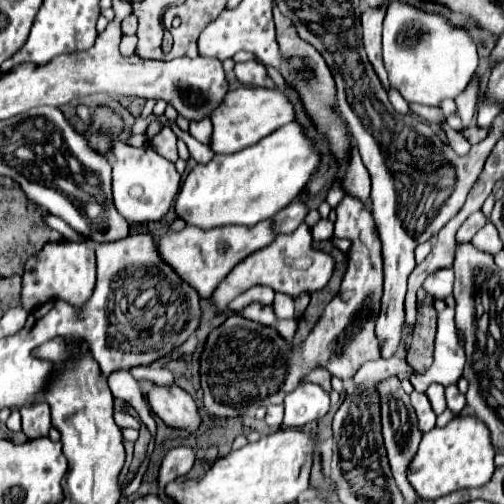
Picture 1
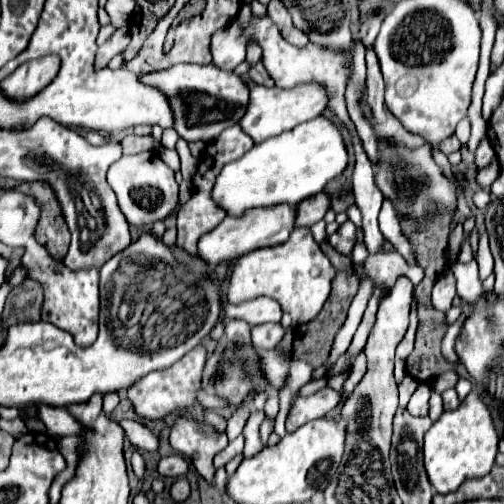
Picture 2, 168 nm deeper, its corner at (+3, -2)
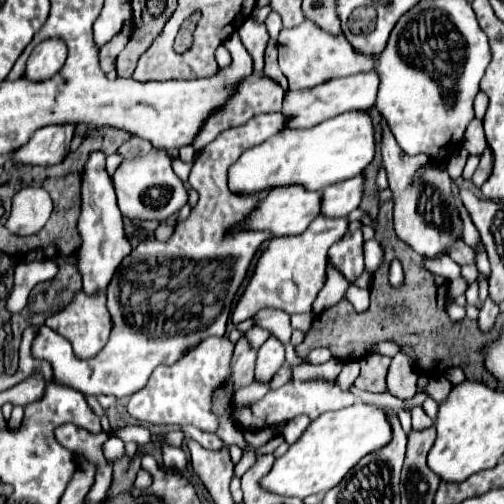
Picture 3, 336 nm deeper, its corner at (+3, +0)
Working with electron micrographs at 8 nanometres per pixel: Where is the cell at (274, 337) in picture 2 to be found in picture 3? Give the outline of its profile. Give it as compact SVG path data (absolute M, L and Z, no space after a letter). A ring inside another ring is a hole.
M269 336L265 344L257 350L255 360L255 380L257 382L269 382L275 372L285 362L285 346L277 336Z

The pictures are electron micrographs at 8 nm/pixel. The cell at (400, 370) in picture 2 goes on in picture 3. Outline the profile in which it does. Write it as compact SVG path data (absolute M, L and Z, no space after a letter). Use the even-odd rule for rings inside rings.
M397 354L387 372L387 390L397 398L411 398L415 396L417 376L411 360L405 354Z

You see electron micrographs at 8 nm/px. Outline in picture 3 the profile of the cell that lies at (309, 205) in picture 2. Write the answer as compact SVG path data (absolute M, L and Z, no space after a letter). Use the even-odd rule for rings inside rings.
M355 176L339 184L327 186L321 192L321 216L341 218L359 206L363 192L363 178Z

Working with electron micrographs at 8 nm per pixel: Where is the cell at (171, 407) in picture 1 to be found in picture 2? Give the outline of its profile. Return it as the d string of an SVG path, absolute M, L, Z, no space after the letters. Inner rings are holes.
M177 418L175 426L171 428L169 436L171 446L177 452L191 452L187 458L193 462L195 470L213 484L215 478L215 466L213 458L217 452L221 452L227 446L227 436L217 434L203 422L197 422L195 418Z

